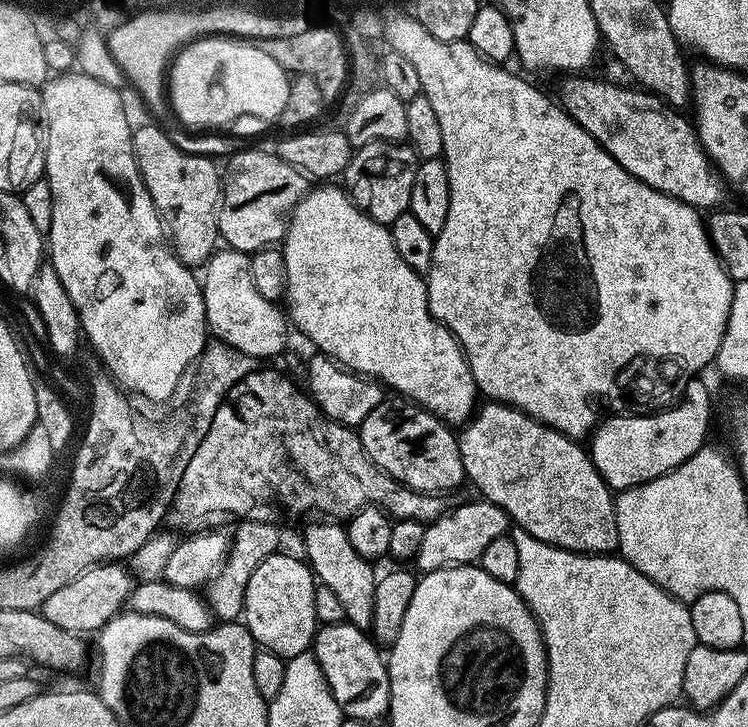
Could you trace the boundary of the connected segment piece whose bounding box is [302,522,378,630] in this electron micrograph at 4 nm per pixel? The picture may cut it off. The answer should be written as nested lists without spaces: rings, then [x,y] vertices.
[[[332,523],[312,524],[305,530],[303,559],[310,565],[317,581],[336,595],[345,621],[365,630],[371,629],[378,572],[372,569],[375,567],[369,561],[361,558],[354,546],[350,546],[347,531],[339,523]]]

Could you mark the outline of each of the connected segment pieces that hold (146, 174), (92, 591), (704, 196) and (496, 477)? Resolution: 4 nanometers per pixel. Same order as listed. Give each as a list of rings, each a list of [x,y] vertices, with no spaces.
[[[147,122],[132,133],[132,153],[140,171],[142,182],[154,202],[161,221],[166,225],[171,247],[176,256],[189,266],[207,265],[217,251],[218,245],[218,205],[222,195],[222,176],[216,173],[217,161],[210,156],[195,156],[193,152],[184,152],[175,139],[167,136],[165,129],[155,122]]]
[[[113,562],[95,566],[65,588],[57,590],[41,606],[41,615],[54,622],[59,628],[78,634],[98,632],[119,613],[129,601],[134,587],[134,579],[122,564]]]
[[[572,78],[558,95],[558,103],[569,116],[573,116],[591,136],[612,155],[614,162],[622,166],[634,178],[646,182],[654,190],[670,198],[678,198],[697,210],[716,210],[721,207],[726,193],[723,176],[714,170],[714,165],[704,153],[704,147],[696,136],[695,127],[679,111],[665,106],[655,95],[635,87],[623,88],[620,84],[607,84],[604,80]]]
[[[488,402],[473,415],[459,433],[460,453],[465,477],[483,499],[498,506],[519,531],[529,532],[538,542],[581,554],[612,554],[619,549],[616,505],[613,489],[604,483],[592,465],[591,455],[579,448],[577,441],[532,419],[517,408]]]

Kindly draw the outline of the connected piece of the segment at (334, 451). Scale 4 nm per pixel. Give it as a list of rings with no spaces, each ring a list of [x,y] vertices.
[[[268,366],[261,367],[259,370],[249,374],[246,378],[242,378],[237,385],[230,389],[228,396],[222,404],[218,406],[213,421],[210,422],[209,432],[202,438],[198,448],[194,450],[194,454],[185,468],[185,473],[182,474],[179,485],[175,489],[174,499],[170,504],[171,510],[173,509],[172,524],[174,527],[181,528],[184,534],[197,534],[205,530],[220,530],[225,527],[223,524],[231,524],[232,526],[237,522],[243,521],[245,518],[251,517],[253,513],[255,513],[252,511],[256,508],[256,500],[268,500],[272,495],[280,496],[281,502],[284,503],[286,507],[293,508],[296,512],[308,512],[311,508],[332,508],[333,514],[338,516],[336,518],[340,520],[351,519],[352,515],[357,513],[358,510],[369,507],[381,508],[388,513],[389,517],[396,520],[431,522],[440,519],[446,508],[446,505],[440,501],[443,499],[437,498],[432,494],[412,492],[397,480],[392,480],[389,476],[385,476],[384,473],[372,463],[372,459],[366,455],[359,435],[357,435],[349,425],[339,424],[338,422],[329,420],[301,389],[300,392],[282,373],[271,372]]]

